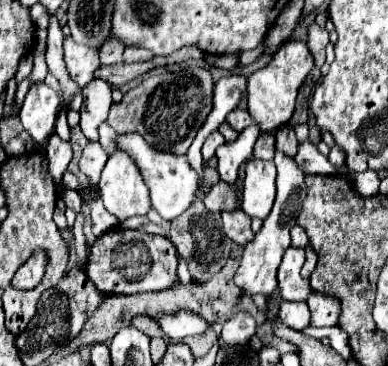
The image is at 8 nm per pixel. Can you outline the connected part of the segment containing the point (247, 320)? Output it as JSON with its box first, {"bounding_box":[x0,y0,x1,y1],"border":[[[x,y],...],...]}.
{"bounding_box":[221,313,255,347],"border":[[[237,313],[225,321],[221,341],[231,347],[237,347],[245,345],[253,335],[255,335],[255,319],[249,313]]]}

